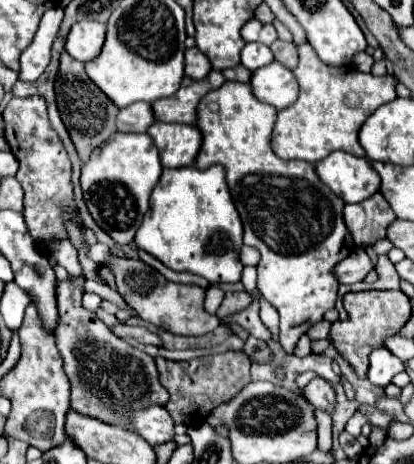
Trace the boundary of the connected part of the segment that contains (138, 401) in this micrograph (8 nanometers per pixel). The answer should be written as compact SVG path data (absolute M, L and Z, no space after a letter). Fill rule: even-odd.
M73 275L57 285L59 325L55 337L57 349L65 361L65 373L71 381L71 409L127 429L129 423L123 413L131 409L143 409L151 403L165 405L169 401L169 393L159 383L153 357L115 337L93 311L83 307L83 285L85 279Z

